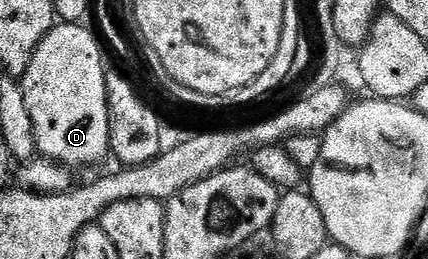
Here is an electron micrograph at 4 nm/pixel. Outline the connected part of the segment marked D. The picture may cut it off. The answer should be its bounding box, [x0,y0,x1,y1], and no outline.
[21,23,110,167]

